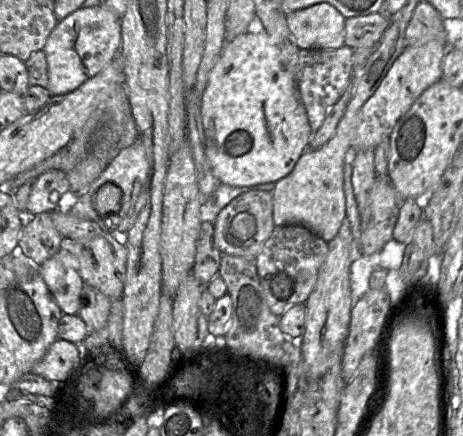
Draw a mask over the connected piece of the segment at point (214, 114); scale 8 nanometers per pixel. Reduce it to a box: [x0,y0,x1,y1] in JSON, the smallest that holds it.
[201,32,313,186]

